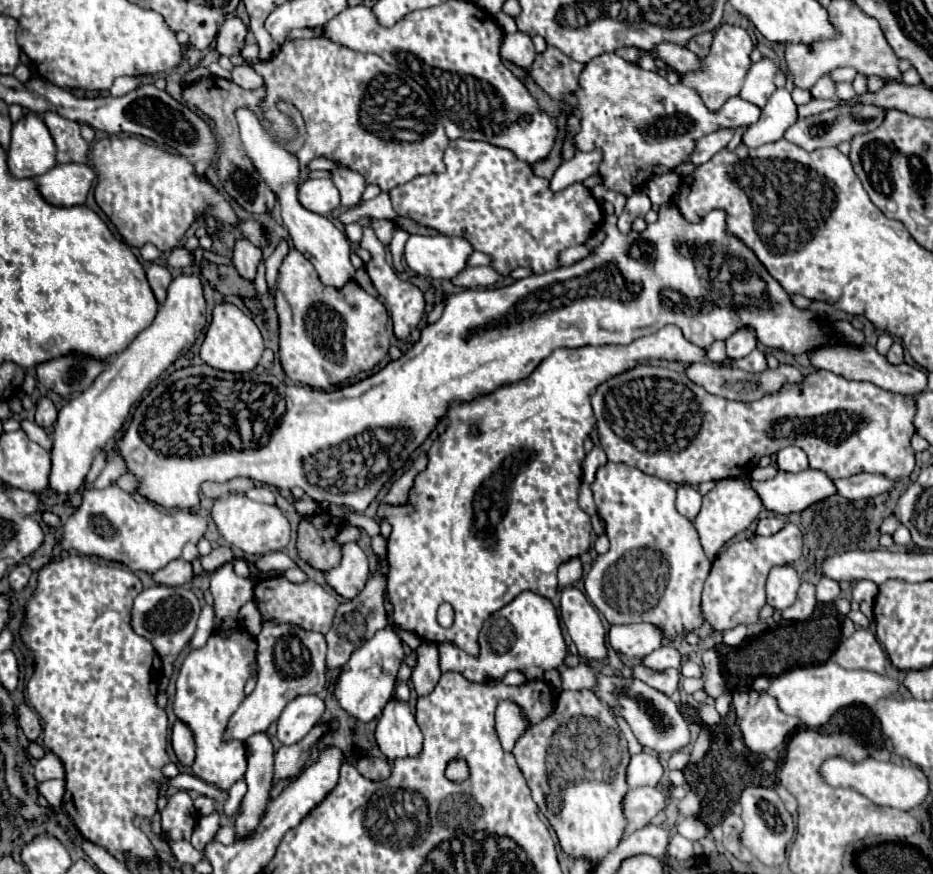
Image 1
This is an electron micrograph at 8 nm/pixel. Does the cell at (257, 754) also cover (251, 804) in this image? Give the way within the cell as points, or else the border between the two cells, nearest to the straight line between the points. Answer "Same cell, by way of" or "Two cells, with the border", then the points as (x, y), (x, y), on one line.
Same cell, by way of (253, 779)

